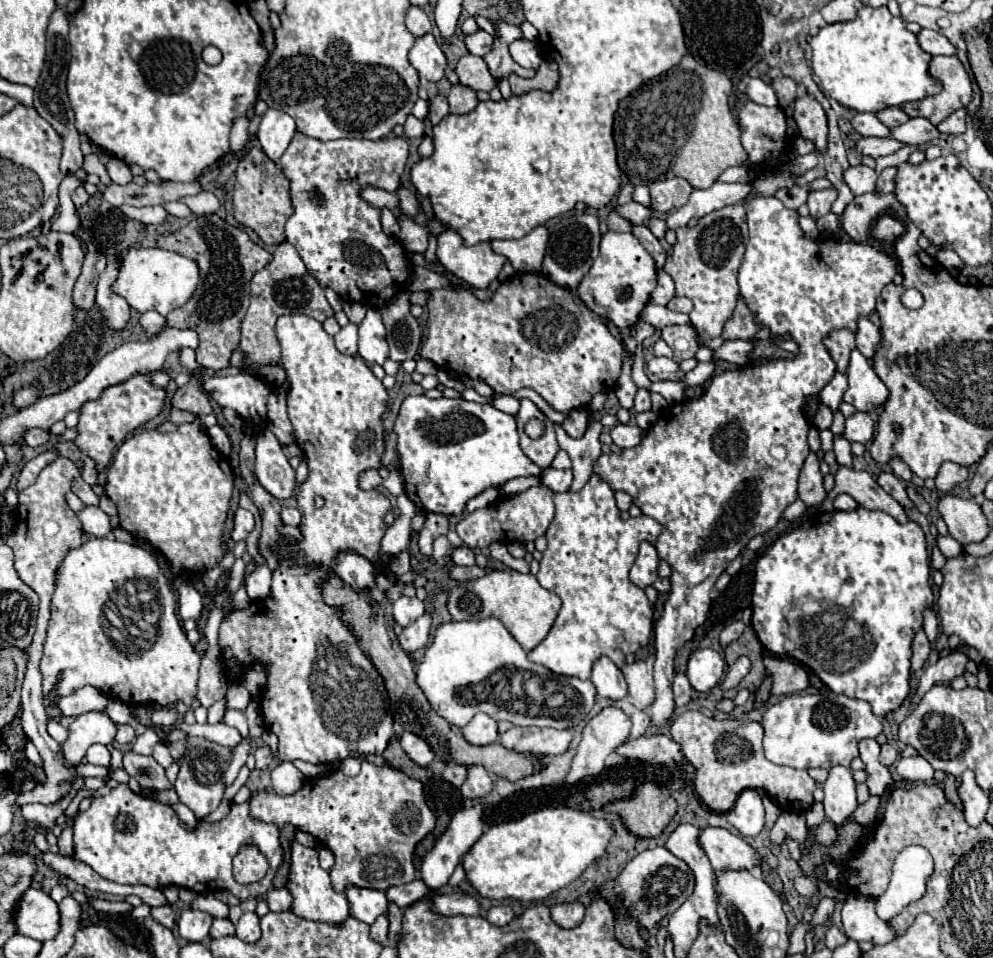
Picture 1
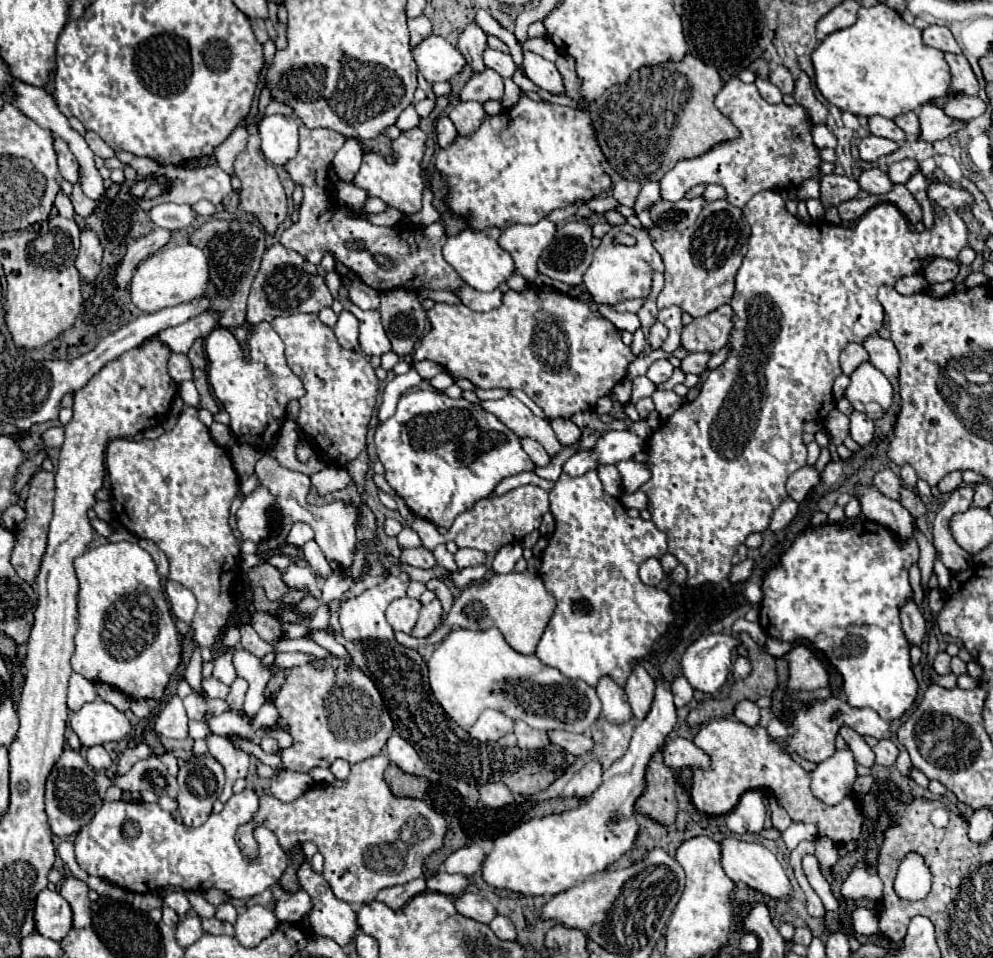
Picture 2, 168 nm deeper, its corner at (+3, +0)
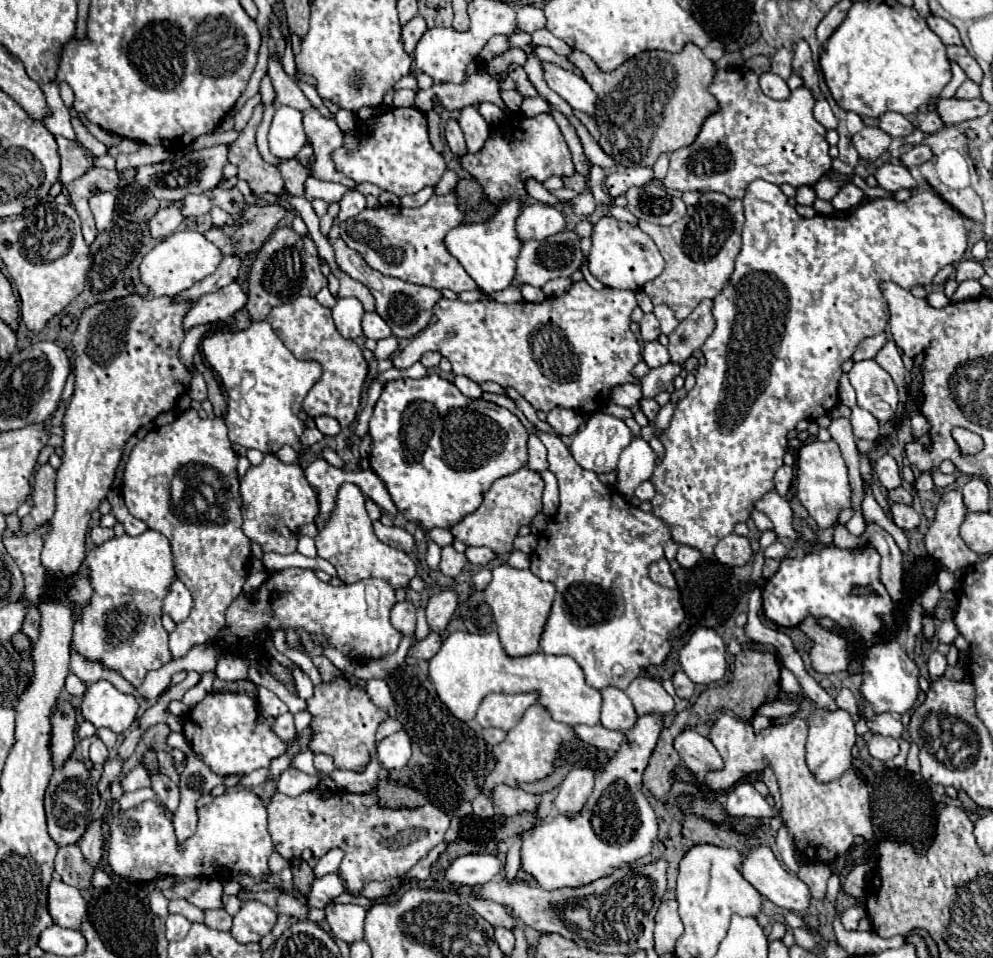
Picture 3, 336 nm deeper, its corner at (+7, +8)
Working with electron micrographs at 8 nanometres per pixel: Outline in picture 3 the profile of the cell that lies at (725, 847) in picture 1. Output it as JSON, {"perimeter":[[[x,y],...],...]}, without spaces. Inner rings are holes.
{"perimeter":[[[768,846],[752,848],[744,854],[744,878],[776,906],[790,912],[804,912],[810,906],[810,888],[794,874],[786,872]]]}

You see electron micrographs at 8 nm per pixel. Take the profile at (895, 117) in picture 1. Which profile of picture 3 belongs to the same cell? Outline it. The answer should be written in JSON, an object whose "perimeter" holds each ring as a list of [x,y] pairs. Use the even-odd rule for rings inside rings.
{"perimeter":[[[924,108],[918,112],[918,128],[922,128],[922,132],[926,134],[934,134],[940,128],[944,128],[944,122],[940,120],[940,116],[936,112],[924,112]]]}

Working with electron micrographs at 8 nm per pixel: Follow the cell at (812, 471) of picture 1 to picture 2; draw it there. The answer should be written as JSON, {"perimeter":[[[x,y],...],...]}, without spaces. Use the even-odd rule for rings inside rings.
{"perimeter":[[[804,466],[800,470],[796,470],[786,484],[788,496],[796,502],[804,502],[804,498],[808,496],[808,492],[820,482],[820,474],[816,472],[814,466]]]}

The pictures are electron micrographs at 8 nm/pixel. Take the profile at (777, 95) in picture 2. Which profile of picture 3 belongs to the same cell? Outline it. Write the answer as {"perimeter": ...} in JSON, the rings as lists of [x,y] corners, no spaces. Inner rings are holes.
{"perimeter":[[[772,72],[760,74],[760,88],[768,98],[774,100],[786,100],[790,96],[790,88],[786,86],[786,80],[782,80],[778,74]]]}

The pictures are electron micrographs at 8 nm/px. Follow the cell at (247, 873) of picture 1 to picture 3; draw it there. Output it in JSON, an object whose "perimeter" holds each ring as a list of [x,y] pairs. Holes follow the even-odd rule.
{"perimeter":[[[318,790],[304,792],[296,798],[278,792],[268,806],[268,832],[276,850],[292,860],[300,858],[306,848],[312,850],[314,858],[324,856],[330,848],[342,848],[346,856],[340,864],[340,876],[352,892],[358,892],[364,882],[408,872],[442,842],[448,826],[450,818],[432,804],[424,804],[416,810],[382,808],[376,790],[370,794],[334,792],[330,798],[322,798]]]}

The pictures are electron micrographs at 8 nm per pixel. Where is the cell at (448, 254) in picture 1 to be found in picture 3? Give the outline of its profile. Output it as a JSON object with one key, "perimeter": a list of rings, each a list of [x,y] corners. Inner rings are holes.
{"perimeter":[[[510,198],[508,202],[504,202],[498,208],[498,212],[492,220],[482,222],[482,224],[456,226],[446,236],[446,246],[448,246],[450,254],[458,258],[462,268],[476,280],[476,284],[484,292],[492,294],[492,292],[500,292],[500,290],[508,288],[514,274],[516,274],[516,258],[518,258],[518,252],[522,248],[522,240],[516,234],[514,222],[520,214],[520,208],[522,208],[520,200]]]}

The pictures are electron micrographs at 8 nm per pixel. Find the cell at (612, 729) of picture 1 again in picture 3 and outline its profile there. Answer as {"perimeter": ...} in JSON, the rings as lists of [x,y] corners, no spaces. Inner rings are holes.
{"perimeter":[[[578,768],[564,778],[556,796],[556,810],[568,818],[576,818],[586,806],[588,796],[594,788],[594,772],[588,768]]]}

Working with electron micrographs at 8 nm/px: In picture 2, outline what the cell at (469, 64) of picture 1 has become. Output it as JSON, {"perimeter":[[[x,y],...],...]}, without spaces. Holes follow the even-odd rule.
{"perimeter":[[[470,24],[460,34],[458,50],[462,52],[462,56],[472,66],[474,72],[482,72],[484,70],[484,62],[482,62],[482,50],[484,50],[484,46],[486,46],[486,34],[482,32],[482,28],[478,24]]]}

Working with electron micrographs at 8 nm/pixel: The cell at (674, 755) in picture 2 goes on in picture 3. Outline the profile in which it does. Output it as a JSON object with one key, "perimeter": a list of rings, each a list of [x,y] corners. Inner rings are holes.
{"perimeter":[[[684,730],[676,742],[676,752],[682,756],[684,764],[694,772],[694,774],[706,774],[706,772],[718,772],[724,768],[724,760],[720,758],[718,750],[714,748],[714,744],[694,732],[694,730]]]}

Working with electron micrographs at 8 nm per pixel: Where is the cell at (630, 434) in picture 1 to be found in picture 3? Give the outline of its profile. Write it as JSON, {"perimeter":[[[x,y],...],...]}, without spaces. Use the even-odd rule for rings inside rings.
{"perimeter":[[[596,412],[574,434],[570,452],[582,468],[608,474],[616,470],[620,452],[630,442],[632,432],[624,420],[606,412]],[[596,458],[602,458],[602,466],[596,466]]]}

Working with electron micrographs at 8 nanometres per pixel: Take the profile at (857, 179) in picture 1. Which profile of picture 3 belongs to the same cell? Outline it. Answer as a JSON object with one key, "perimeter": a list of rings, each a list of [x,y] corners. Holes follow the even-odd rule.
{"perimeter":[[[884,164],[876,170],[876,180],[878,180],[878,186],[888,190],[888,192],[896,192],[896,190],[918,190],[920,184],[910,176],[908,168],[904,166],[896,166],[896,164]]]}

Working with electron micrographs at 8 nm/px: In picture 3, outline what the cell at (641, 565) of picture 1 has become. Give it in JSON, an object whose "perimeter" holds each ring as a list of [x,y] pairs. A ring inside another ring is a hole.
{"perimeter":[[[666,558],[654,562],[650,566],[650,578],[660,584],[660,586],[666,586],[666,588],[676,588],[676,580],[674,580],[674,574],[670,570],[670,564]]]}

